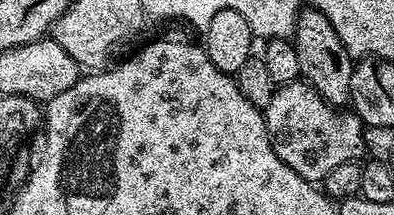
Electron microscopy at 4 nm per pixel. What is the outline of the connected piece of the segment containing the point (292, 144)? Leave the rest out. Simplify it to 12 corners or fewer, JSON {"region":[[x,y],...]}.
{"region":[[304,80],[263,110],[279,160],[314,184],[362,157],[366,127]]}

